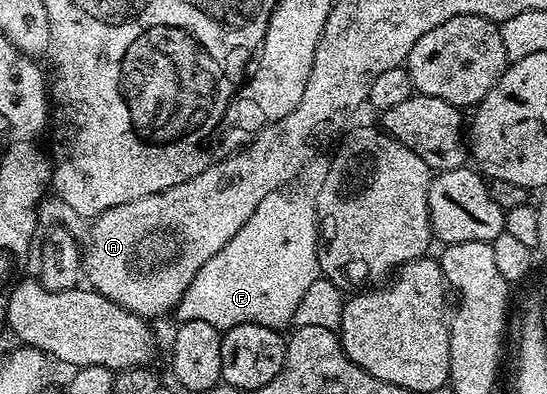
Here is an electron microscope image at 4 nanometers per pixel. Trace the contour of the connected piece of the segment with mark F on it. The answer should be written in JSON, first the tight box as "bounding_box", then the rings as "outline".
{"bounding_box":[177,187,319,330],"outline":[[[312,187],[301,188],[290,196],[285,192],[288,191],[267,194],[239,234],[215,258],[203,262],[177,304],[178,321],[208,322],[222,330],[240,324],[262,324],[281,330],[292,321],[303,294],[319,277],[317,194]]]}

